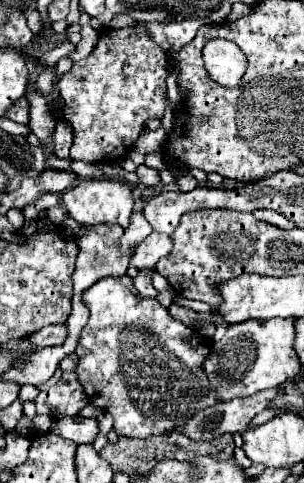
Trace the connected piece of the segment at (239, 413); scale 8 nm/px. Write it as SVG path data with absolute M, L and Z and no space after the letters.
M276 388L262 390L250 398L234 398L230 402L218 402L216 406L204 408L196 412L192 418L186 420L186 426L182 430L176 430L176 434L184 434L186 438L198 442L210 442L226 432L244 432L252 418L266 410L270 400L274 400L278 394Z

